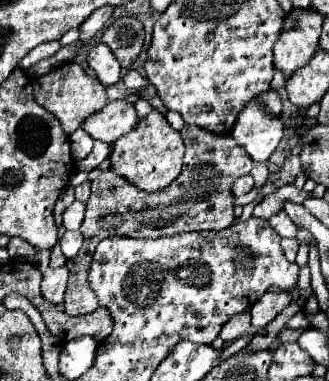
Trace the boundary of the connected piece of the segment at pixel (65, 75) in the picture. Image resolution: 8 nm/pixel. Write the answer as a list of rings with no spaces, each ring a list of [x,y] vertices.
[[[75,61],[61,65],[61,67],[49,71],[47,75],[39,77],[37,85],[39,85],[39,89],[33,89],[35,101],[59,119],[59,123],[67,135],[77,131],[81,127],[81,123],[85,121],[85,117],[99,111],[107,103],[107,95],[105,95],[103,85],[99,85],[99,81],[95,77],[89,77],[83,71],[83,67]]]

